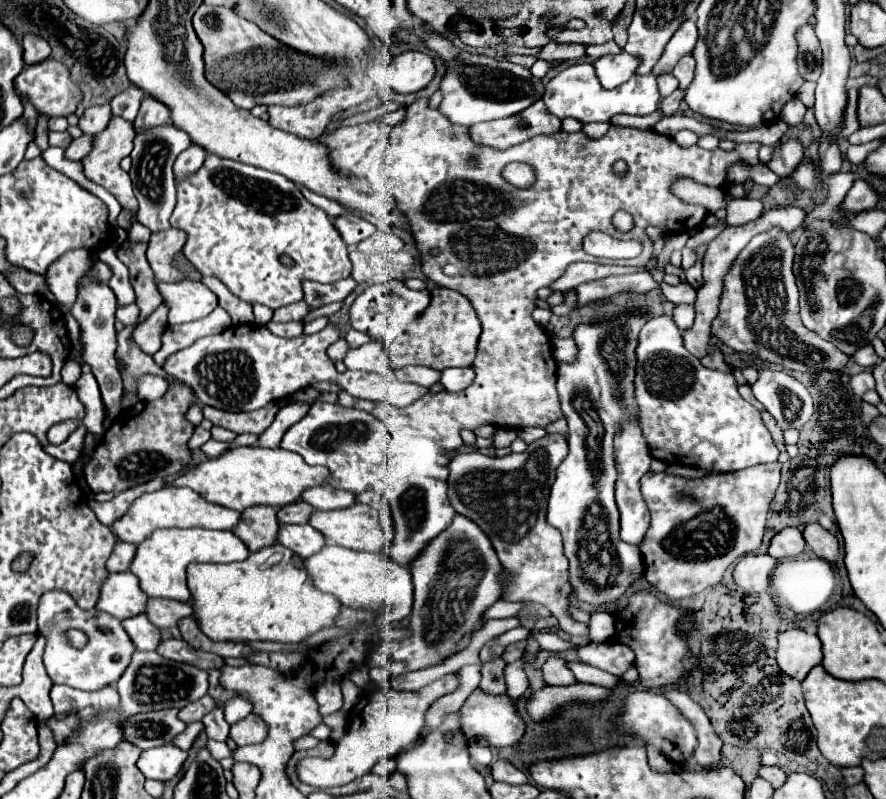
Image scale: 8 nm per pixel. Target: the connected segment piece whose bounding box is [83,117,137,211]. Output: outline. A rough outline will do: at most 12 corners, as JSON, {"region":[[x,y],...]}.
{"region":[[113,117],[83,159],[85,175],[137,211],[119,165],[133,149],[133,123]]}

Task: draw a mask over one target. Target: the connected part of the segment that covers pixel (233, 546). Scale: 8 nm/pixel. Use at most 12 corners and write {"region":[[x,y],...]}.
{"region":[[159,529],[131,563],[149,597],[189,601],[193,561],[245,561],[231,531]]}

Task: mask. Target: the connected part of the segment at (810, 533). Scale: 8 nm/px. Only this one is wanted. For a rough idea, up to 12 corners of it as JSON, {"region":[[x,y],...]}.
{"region":[[819,523],[803,531],[807,547],[821,559],[835,563],[837,537]]}

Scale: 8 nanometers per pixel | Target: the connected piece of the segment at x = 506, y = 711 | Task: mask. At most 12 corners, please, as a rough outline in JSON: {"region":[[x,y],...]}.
{"region":[[477,687],[459,709],[465,741],[493,749],[525,735],[515,699]]}

